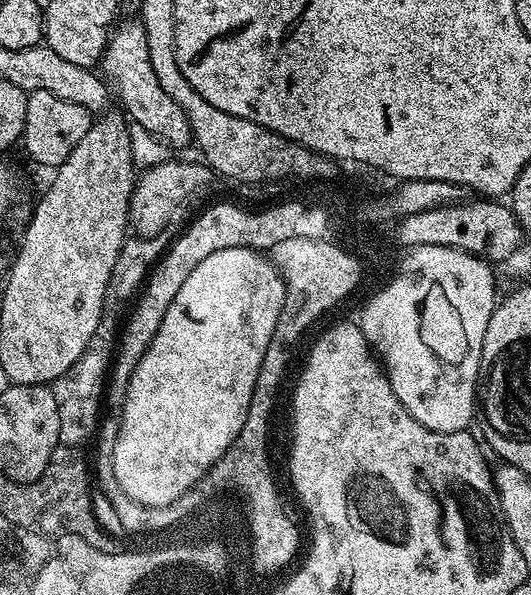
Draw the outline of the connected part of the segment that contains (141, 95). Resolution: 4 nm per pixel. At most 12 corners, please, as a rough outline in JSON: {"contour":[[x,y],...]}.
{"contour":[[145,28],[113,31],[105,66],[121,109],[170,148],[191,145],[190,122],[160,88]]}

